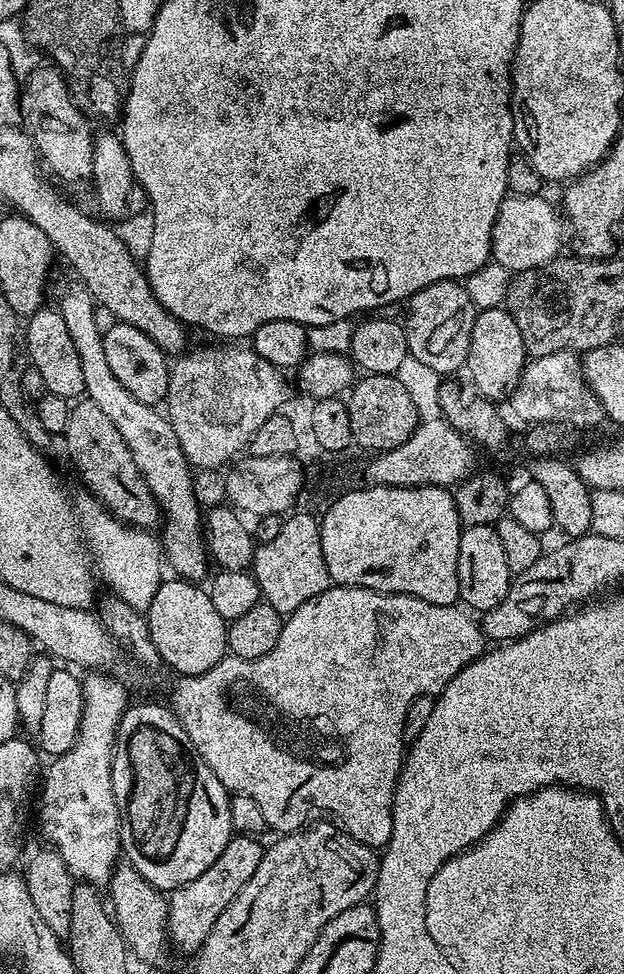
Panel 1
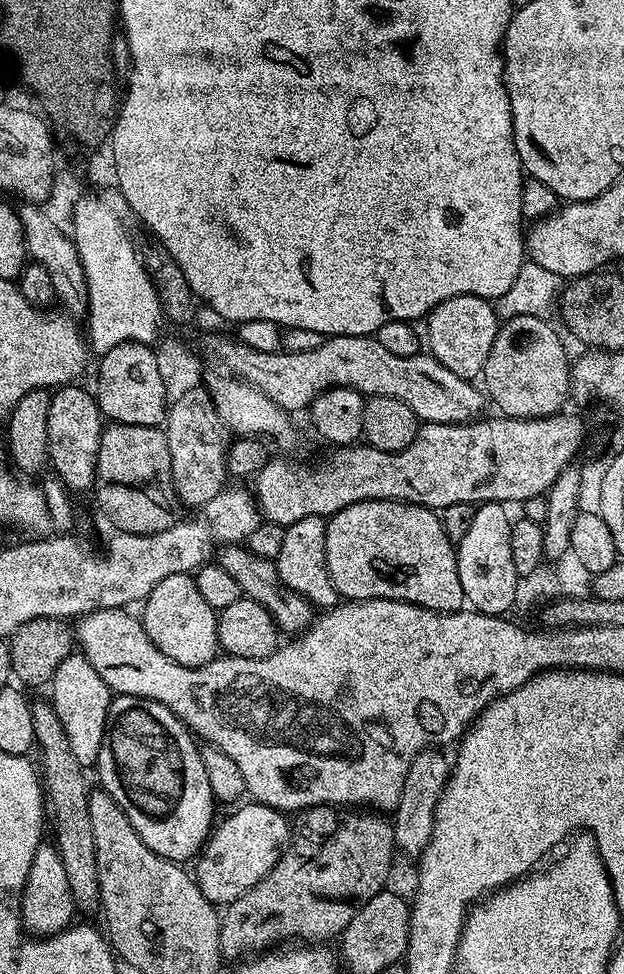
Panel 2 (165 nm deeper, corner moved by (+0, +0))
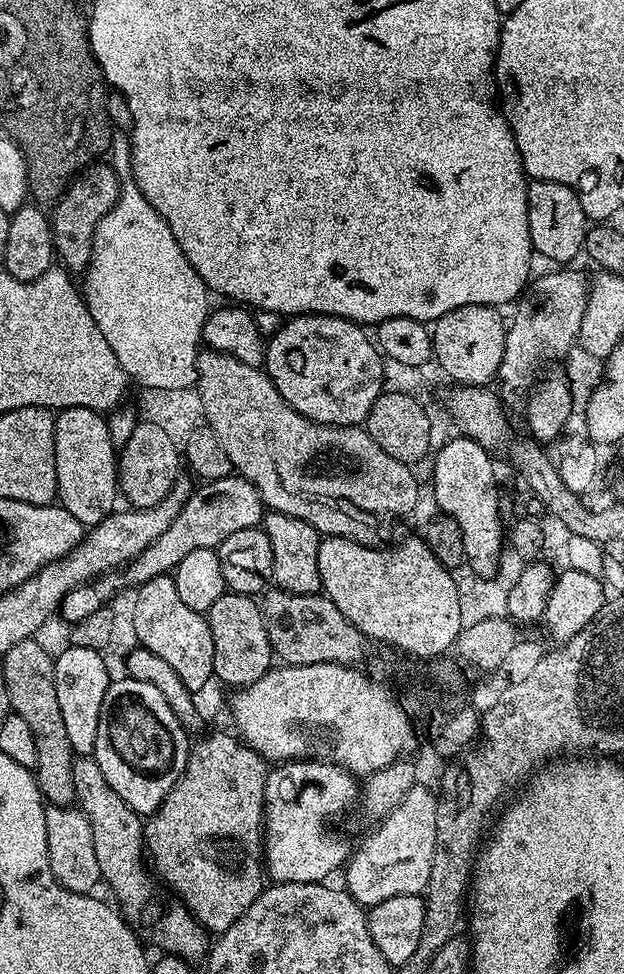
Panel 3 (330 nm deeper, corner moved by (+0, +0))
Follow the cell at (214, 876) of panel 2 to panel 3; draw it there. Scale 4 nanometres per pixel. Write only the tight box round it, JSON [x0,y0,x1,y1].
[262,758,358,884]

